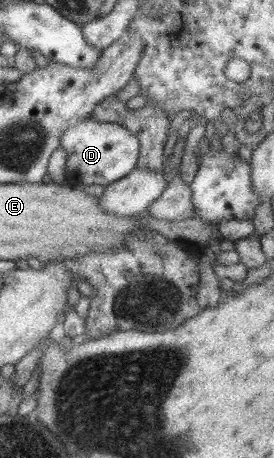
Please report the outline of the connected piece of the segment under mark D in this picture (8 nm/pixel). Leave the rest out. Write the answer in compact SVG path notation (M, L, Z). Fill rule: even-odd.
M91 113L79 119L77 124L61 131L59 144L67 152L65 170L79 184L105 186L127 176L135 168L139 156L139 139L117 123L95 121Z

